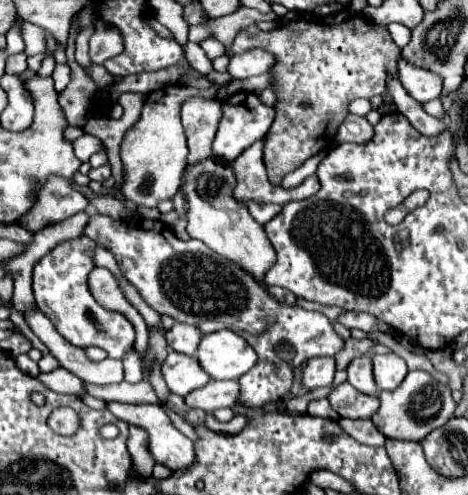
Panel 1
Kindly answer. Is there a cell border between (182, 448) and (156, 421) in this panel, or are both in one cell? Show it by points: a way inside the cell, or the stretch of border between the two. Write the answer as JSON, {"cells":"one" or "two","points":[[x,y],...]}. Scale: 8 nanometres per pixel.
{"cells":"one","points":[[169,431]]}

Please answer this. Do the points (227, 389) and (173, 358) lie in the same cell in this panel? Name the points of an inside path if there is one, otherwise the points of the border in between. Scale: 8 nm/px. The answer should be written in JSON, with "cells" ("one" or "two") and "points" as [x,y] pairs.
{"cells":"two","points":[[184,397],[190,394],[190,392],[198,390],[198,388],[204,387],[206,384],[208,384],[209,379]]}

